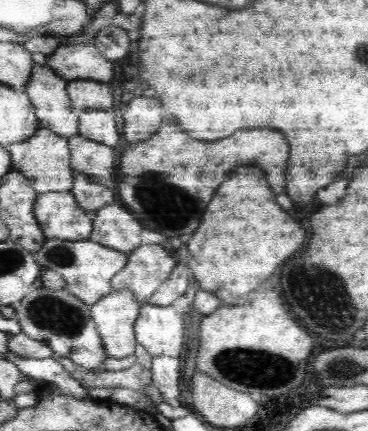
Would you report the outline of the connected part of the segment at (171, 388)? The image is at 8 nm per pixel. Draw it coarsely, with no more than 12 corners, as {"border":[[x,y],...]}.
{"border":[[180,358],[152,359],[152,385],[163,398],[180,395]]}

